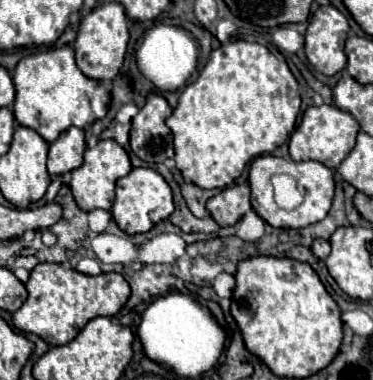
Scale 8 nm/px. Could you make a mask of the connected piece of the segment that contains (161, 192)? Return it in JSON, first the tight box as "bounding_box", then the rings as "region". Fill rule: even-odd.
{"bounding_box":[111,167,175,235],"region":[[[137,167],[137,169],[131,169],[129,175],[125,175],[117,181],[111,215],[113,215],[113,219],[115,219],[115,223],[119,225],[121,231],[125,231],[129,235],[147,233],[159,221],[165,221],[173,213],[173,209],[175,207],[173,207],[171,187],[167,185],[167,181],[155,169]]]}

